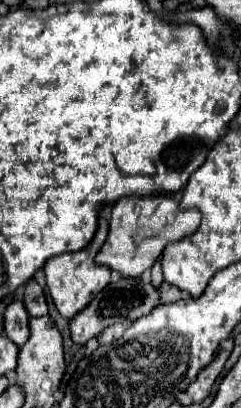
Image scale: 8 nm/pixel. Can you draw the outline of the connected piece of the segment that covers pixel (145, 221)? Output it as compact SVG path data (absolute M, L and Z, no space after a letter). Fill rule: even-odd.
M121 198L111 210L109 236L101 252L95 256L95 262L99 266L107 266L119 272L123 278L141 278L141 274L157 262L167 244L179 242L185 236L197 232L199 218L201 214L197 210L179 212L179 204L175 198L153 198L153 200Z

